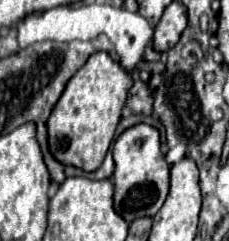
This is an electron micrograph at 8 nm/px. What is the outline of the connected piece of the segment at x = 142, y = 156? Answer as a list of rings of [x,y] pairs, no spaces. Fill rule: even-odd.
[[[136,124],[124,130],[114,144],[114,208],[132,222],[142,216],[154,216],[170,192],[170,164],[166,162],[160,130],[150,124]]]

